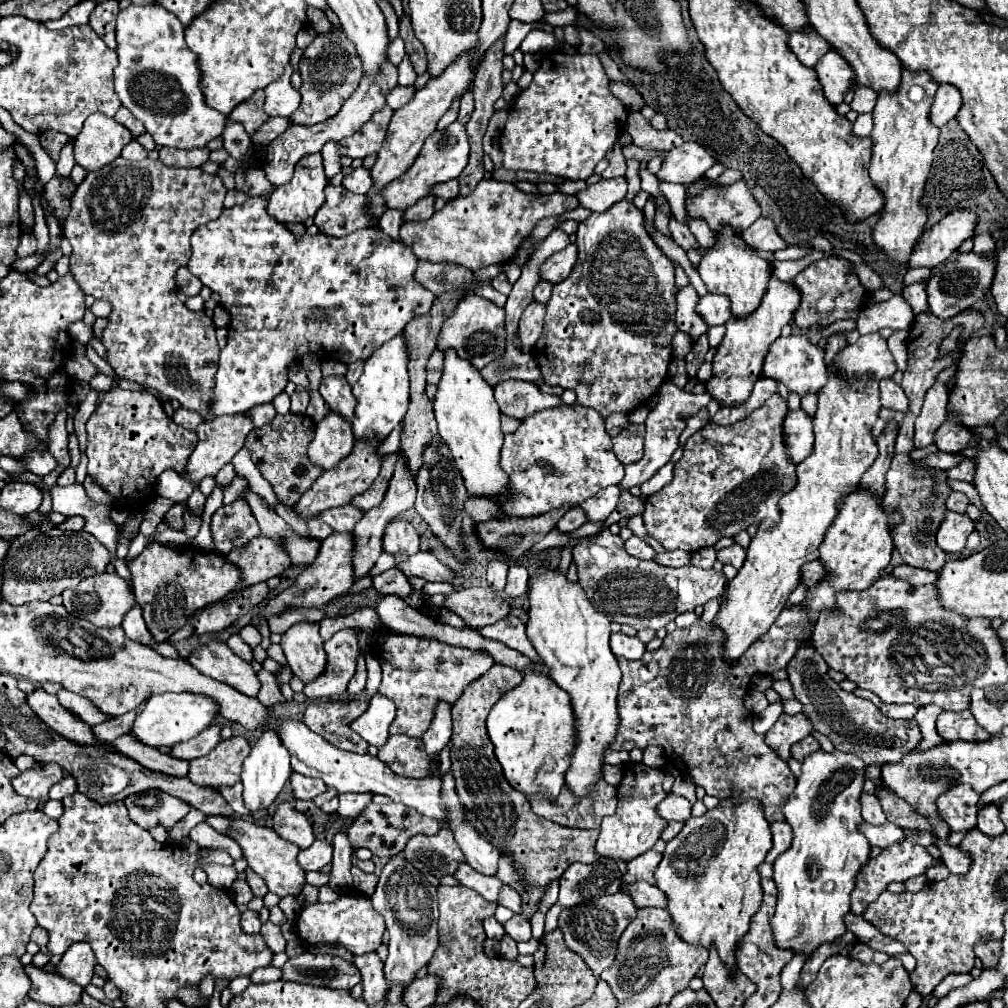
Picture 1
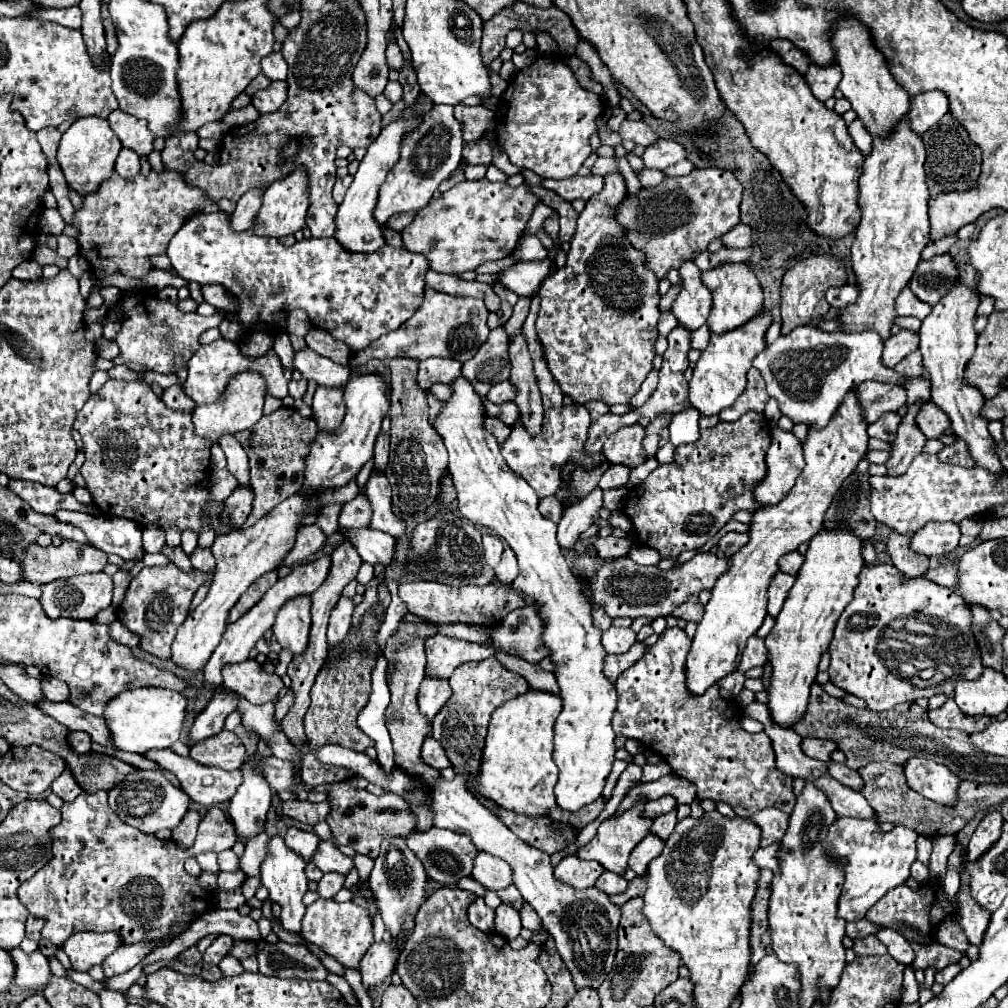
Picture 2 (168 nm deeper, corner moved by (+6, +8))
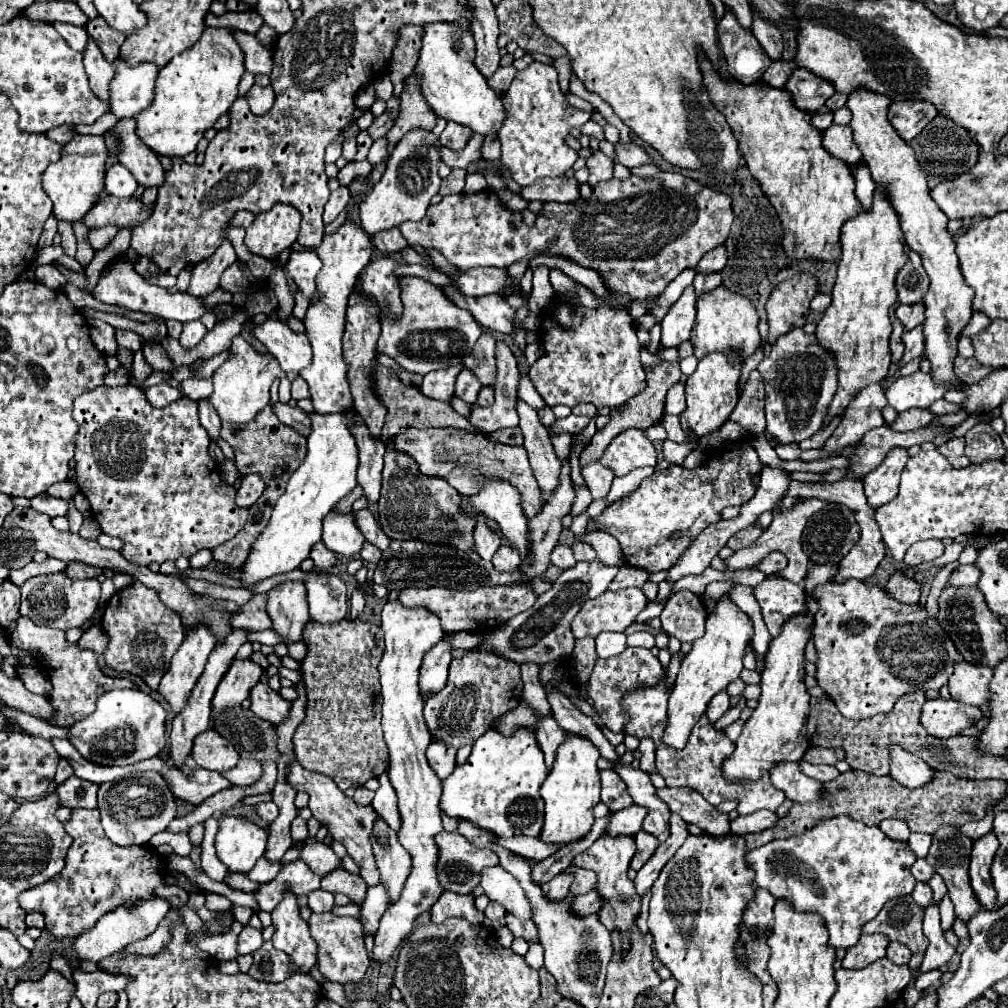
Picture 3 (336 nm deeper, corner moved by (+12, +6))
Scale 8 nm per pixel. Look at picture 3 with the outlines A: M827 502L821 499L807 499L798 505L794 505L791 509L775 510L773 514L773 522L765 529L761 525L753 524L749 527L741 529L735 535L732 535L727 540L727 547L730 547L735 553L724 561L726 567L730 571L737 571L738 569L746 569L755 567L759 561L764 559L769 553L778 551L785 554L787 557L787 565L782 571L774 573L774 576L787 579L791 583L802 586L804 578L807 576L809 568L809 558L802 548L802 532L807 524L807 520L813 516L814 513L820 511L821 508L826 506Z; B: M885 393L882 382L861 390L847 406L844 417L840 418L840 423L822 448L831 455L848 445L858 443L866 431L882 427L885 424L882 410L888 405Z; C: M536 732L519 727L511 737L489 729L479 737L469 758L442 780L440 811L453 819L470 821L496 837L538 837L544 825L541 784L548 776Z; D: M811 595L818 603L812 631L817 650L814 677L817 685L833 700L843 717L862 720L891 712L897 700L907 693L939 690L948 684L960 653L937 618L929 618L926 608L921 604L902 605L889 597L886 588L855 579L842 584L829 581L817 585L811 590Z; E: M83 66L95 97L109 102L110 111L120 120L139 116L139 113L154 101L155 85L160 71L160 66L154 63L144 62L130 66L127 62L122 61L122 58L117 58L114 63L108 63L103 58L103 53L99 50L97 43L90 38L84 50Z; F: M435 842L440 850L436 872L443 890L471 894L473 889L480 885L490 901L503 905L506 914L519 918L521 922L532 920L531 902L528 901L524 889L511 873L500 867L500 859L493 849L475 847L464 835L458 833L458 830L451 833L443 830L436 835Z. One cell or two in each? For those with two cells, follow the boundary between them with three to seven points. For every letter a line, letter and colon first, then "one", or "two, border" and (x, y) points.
A: two, border (766, 529), (751, 544), (739, 548), (735, 552)
B: one
C: one
D: one
E: two, border (114, 63), (114, 73), (109, 84), (109, 101)
F: two, border (499, 866), (487, 867), (479, 875), (480, 884)

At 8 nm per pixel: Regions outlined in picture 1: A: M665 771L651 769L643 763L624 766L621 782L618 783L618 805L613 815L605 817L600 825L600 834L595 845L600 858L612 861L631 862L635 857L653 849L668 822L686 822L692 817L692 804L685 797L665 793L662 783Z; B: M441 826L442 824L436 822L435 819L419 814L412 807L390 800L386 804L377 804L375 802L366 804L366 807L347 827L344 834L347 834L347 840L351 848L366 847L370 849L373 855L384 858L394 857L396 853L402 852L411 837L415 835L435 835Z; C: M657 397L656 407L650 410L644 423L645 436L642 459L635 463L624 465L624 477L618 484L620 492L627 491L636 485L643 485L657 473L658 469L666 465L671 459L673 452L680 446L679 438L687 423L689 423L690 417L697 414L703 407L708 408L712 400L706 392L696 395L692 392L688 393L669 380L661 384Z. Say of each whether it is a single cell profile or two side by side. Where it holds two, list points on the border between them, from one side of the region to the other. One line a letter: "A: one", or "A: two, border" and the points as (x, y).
A: two, border (668, 794), (655, 808), (655, 812), (661, 818), (668, 821)
B: one
C: one

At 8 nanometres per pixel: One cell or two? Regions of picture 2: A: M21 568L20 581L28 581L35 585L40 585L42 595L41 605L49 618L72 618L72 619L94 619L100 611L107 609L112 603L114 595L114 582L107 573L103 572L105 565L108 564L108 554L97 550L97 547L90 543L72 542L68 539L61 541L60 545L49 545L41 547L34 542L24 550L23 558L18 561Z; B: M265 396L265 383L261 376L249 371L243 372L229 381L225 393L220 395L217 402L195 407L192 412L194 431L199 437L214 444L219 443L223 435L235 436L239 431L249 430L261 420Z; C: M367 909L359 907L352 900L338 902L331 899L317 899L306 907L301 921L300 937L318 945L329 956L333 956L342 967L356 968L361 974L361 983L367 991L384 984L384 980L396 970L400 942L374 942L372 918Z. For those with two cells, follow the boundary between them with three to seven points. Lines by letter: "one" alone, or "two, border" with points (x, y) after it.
A: two, border (102, 571), (59, 578), (41, 586)
B: one
C: two, border (373, 941), (359, 959), (358, 968)

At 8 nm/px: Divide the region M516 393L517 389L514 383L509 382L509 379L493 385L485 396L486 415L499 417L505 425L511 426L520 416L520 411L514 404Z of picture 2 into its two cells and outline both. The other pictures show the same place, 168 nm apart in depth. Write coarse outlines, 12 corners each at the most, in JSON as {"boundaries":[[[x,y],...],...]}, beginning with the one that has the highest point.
{"boundaries":[[[506,379],[491,387],[485,401],[514,402],[517,389]],[[484,402],[486,415],[499,417],[511,426],[520,416],[514,402],[501,405]]]}

